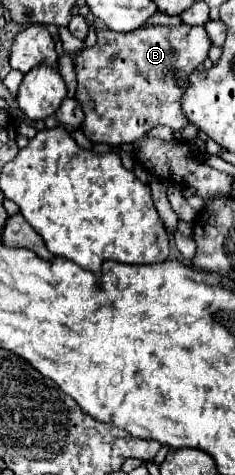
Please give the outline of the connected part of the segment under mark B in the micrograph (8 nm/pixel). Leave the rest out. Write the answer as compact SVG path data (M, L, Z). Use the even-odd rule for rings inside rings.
M95 19L97 43L91 49L77 51L73 67L77 73L75 99L83 105L85 121L81 125L91 143L117 147L141 139L149 129L167 125L181 131L189 121L181 109L181 97L187 91L189 75L207 59L211 39L203 27L139 27L131 33L115 33Z

